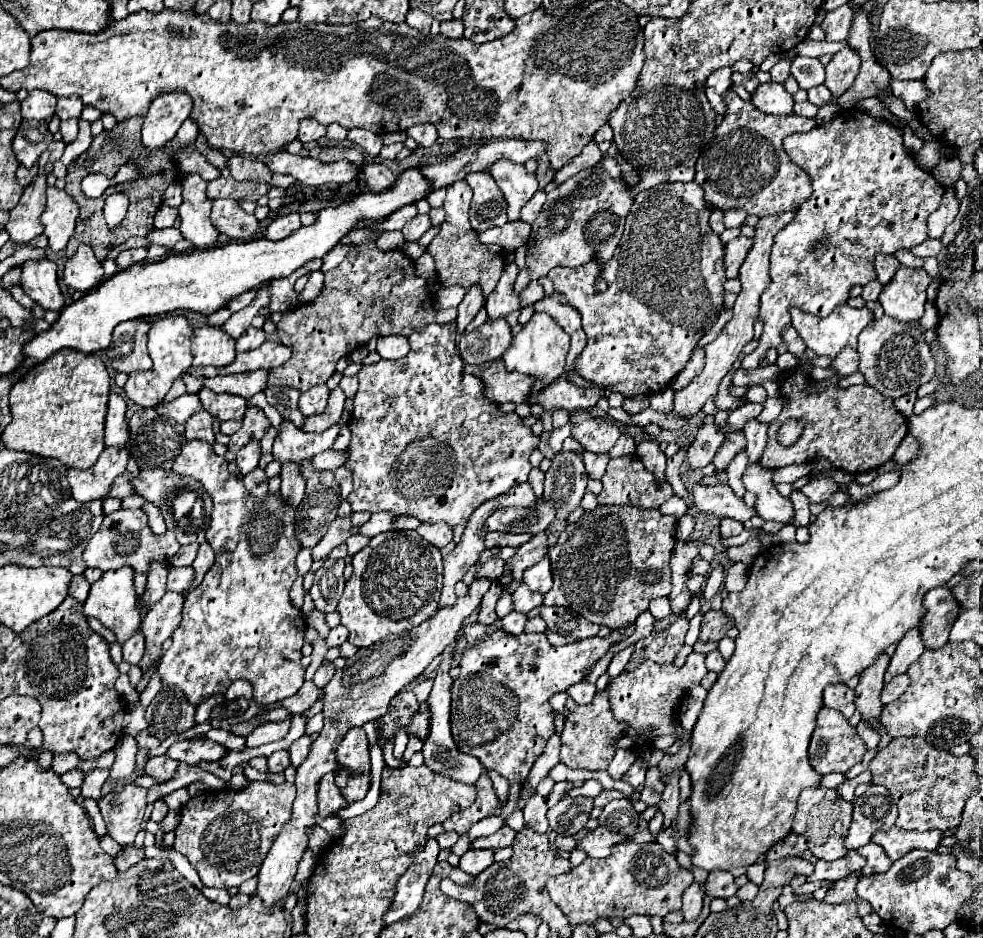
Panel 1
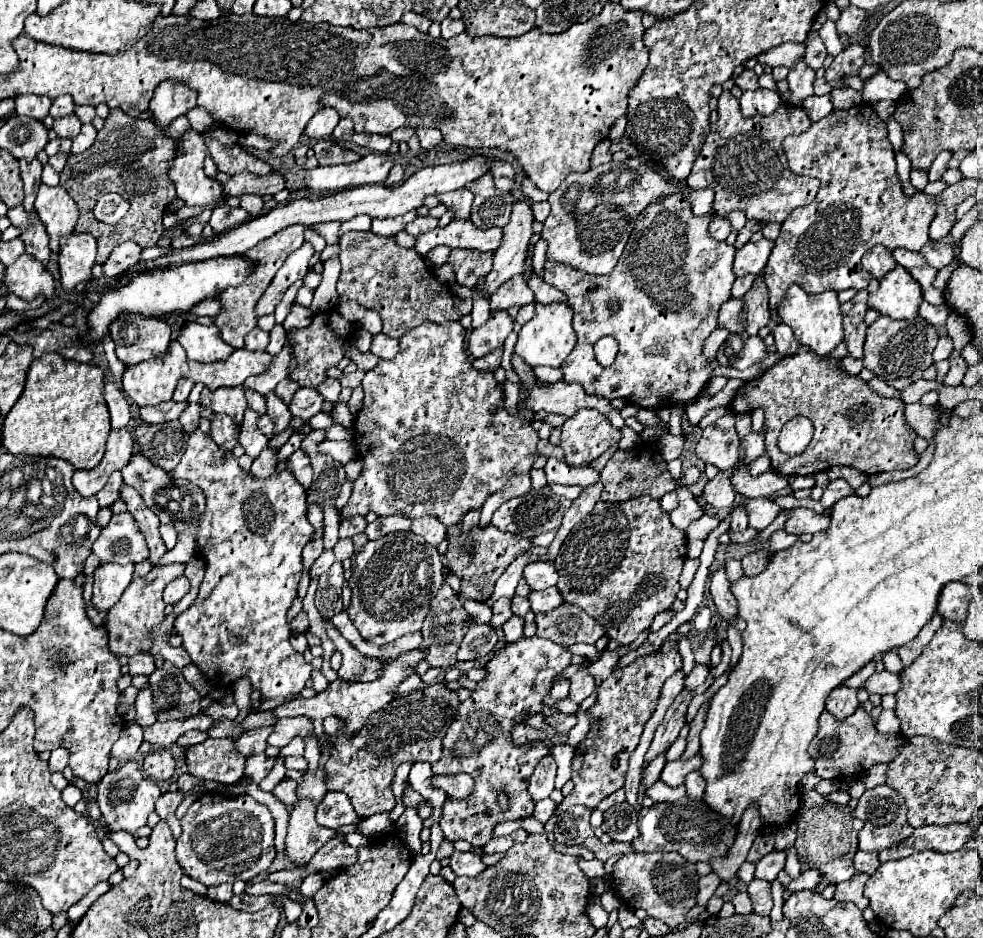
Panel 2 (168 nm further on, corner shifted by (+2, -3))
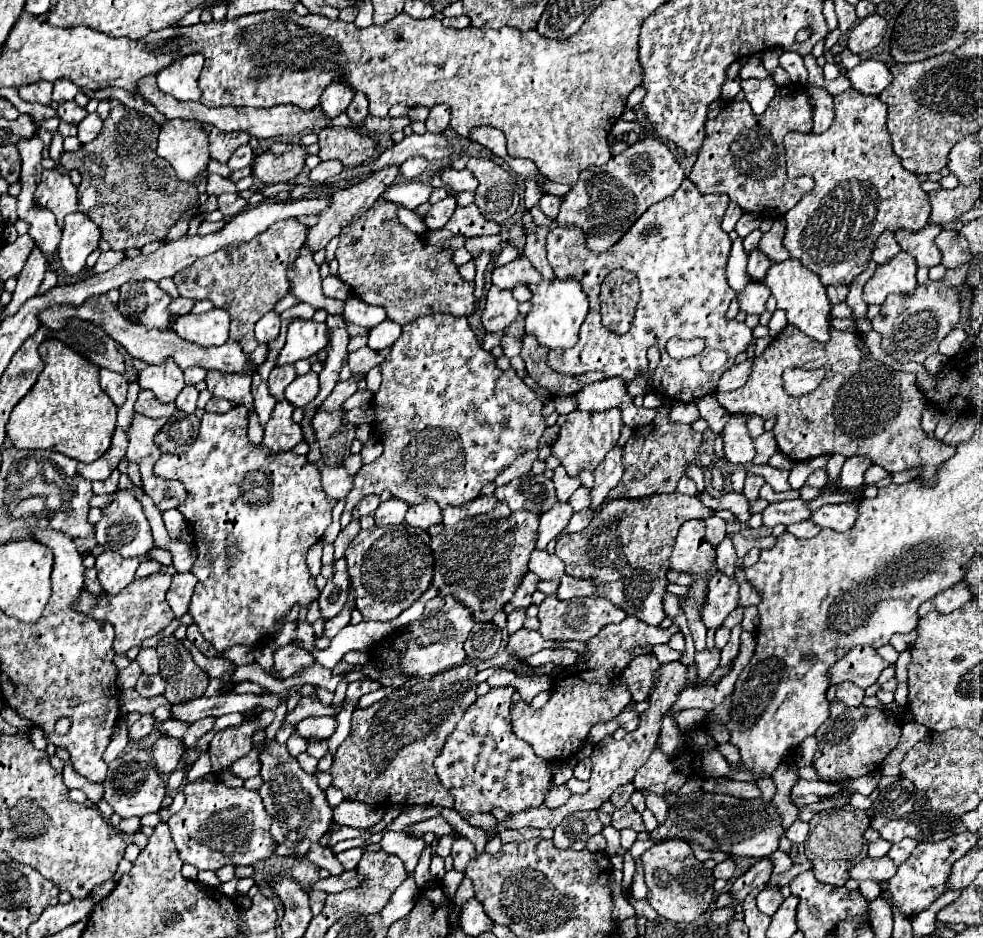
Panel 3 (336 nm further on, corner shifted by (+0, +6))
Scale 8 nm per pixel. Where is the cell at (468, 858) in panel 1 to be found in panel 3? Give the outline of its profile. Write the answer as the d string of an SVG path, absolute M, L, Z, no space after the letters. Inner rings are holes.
M456 837L454 839L454 847L452 847L452 859L454 859L454 869L464 871L464 867L476 859L476 849L474 845L466 839L466 837Z

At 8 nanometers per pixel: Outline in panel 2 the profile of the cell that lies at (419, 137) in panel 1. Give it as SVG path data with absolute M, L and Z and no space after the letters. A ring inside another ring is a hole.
M418 128L416 136L420 138L422 148L426 148L426 150L430 150L438 142L442 142L442 132L438 132L438 128Z

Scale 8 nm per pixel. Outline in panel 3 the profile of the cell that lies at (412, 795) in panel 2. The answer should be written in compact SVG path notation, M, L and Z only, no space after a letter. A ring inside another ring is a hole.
M472 665L450 667L448 671L436 673L428 679L414 679L406 685L394 689L386 699L374 703L368 709L356 709L352 713L352 727L346 741L336 749L334 761L330 767L332 785L344 793L346 799L368 803L368 805L406 805L412 799L412 805L440 805L452 807L454 799L440 785L440 779L434 773L432 761L442 751L446 737L454 731L456 723L462 719L466 707L476 699L476 669Z

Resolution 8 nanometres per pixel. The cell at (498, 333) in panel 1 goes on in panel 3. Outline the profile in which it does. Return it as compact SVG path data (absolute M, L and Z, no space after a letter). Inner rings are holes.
M492 289L486 295L486 305L482 311L482 325L486 333L500 333L518 317L518 301L512 297L510 291Z

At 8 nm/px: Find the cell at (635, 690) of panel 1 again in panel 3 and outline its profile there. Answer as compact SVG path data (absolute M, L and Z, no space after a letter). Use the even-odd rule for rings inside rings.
M716 571L708 581L708 595L702 609L702 623L706 629L720 629L730 611L736 609L738 603L738 583L736 579L728 579Z

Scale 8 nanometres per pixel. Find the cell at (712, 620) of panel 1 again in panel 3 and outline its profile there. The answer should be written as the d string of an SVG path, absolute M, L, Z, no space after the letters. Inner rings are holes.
M726 537L718 547L716 547L716 565L718 565L718 571L724 573L726 577L734 577L736 573L736 551L732 547L732 541Z

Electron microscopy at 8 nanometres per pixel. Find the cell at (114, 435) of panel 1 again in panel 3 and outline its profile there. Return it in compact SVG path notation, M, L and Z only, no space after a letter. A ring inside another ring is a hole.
M100 369L100 387L108 393L116 407L122 407L128 393L128 381L122 373L112 373L108 369Z

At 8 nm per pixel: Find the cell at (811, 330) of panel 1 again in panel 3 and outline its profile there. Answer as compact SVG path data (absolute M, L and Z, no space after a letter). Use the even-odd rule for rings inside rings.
M786 259L782 263L774 263L764 277L764 285L768 285L772 295L776 297L778 309L786 311L790 325L798 327L802 333L818 339L820 343L830 341L832 303L826 295L826 287L820 283L820 279L810 269L806 269L798 259Z

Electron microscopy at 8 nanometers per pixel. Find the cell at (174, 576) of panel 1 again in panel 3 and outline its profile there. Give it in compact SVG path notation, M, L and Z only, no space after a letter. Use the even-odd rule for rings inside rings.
M176 573L172 577L172 585L170 585L168 593L166 593L166 601L170 603L176 617L182 617L186 613L196 583L198 581L196 581L196 577L192 573Z

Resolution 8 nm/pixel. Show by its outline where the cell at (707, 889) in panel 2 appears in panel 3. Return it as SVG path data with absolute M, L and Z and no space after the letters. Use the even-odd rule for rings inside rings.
M728 859L728 861L724 861L724 863L718 863L718 865L714 867L714 877L728 881L728 879L734 875L734 869L736 869L736 861L734 861L734 859Z

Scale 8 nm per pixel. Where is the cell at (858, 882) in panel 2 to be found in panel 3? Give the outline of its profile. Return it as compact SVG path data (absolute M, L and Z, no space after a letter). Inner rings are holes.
M866 857L856 867L852 867L848 871L848 875L854 881L858 881L858 883L866 881L866 879L882 883L882 881L892 879L892 875L896 875L896 865L888 857L882 857L882 859L870 859L870 857Z

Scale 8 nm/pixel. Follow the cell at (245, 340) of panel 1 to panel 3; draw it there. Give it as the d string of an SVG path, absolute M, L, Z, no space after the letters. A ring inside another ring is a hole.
M270 311L256 323L256 341L258 343L270 343L280 333L280 315Z

